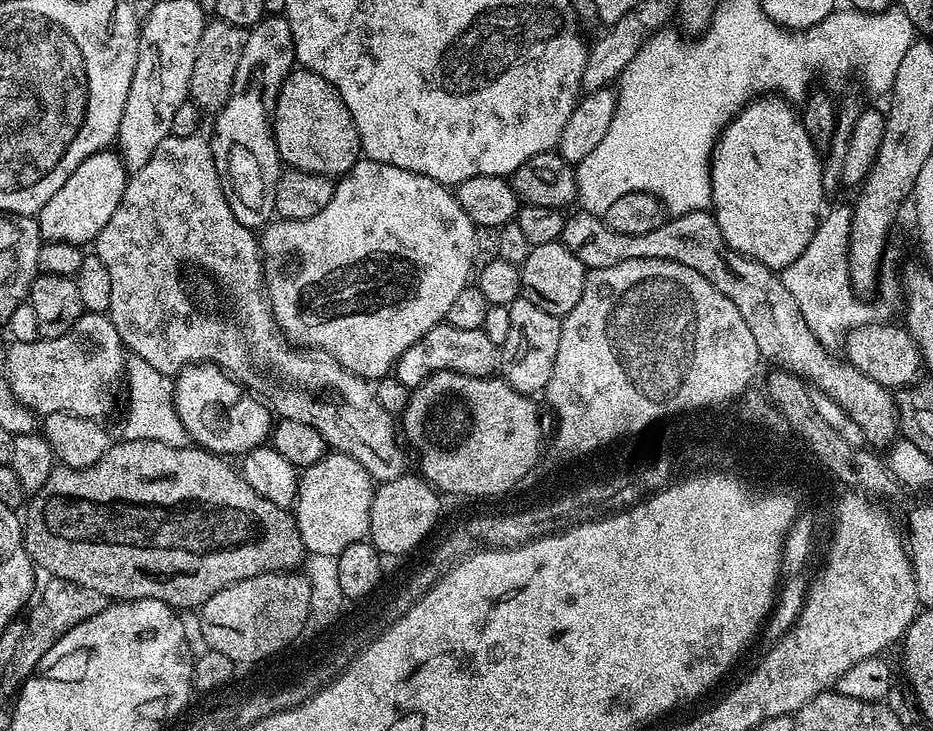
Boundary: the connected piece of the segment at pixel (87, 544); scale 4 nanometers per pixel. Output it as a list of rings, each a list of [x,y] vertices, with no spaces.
[[[121,439],[120,444],[113,443],[106,454],[89,468],[53,467],[50,478],[46,478],[46,486],[38,490],[27,501],[26,511],[22,516],[24,530],[24,549],[28,551],[33,565],[37,569],[48,571],[49,577],[66,578],[66,582],[78,582],[78,586],[86,586],[86,590],[98,590],[98,594],[107,596],[112,602],[130,600],[157,600],[173,610],[180,608],[199,609],[218,590],[230,586],[234,582],[242,582],[246,578],[254,578],[271,572],[291,572],[299,569],[306,557],[306,549],[300,531],[296,525],[295,515],[287,508],[279,508],[274,502],[262,498],[251,488],[243,475],[231,468],[225,457],[205,452],[199,446],[170,446],[166,442],[150,442],[149,440]]]

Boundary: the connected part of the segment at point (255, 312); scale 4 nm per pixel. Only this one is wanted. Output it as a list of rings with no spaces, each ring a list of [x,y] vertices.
[[[200,134],[190,137],[170,135],[164,139],[158,146],[154,158],[150,158],[150,162],[146,162],[146,166],[142,166],[142,170],[129,175],[128,184],[124,188],[122,202],[118,206],[118,210],[114,210],[110,222],[106,222],[106,226],[94,241],[95,255],[100,257],[106,270],[110,270],[110,306],[107,315],[118,330],[125,349],[131,355],[146,358],[146,362],[150,362],[150,366],[154,366],[154,370],[162,370],[169,374],[179,374],[187,364],[217,364],[241,388],[247,390],[257,400],[263,400],[277,417],[294,422],[306,422],[306,426],[314,426],[314,430],[318,430],[318,434],[322,434],[322,438],[328,443],[329,449],[344,452],[350,458],[357,460],[369,472],[373,481],[383,482],[405,475],[404,452],[396,445],[396,436],[398,440],[397,421],[379,404],[378,398],[373,392],[373,385],[364,377],[356,376],[350,370],[343,368],[330,354],[319,350],[309,350],[289,342],[284,333],[280,331],[276,321],[273,320],[272,309],[268,306],[264,291],[264,266],[257,233],[251,228],[242,226],[242,222],[238,222],[238,218],[234,218],[220,185],[220,175],[214,162],[212,145],[205,137],[204,140],[202,137],[203,135]]]

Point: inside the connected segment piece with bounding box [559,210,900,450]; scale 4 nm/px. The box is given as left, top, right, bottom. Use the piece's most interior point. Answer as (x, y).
(695, 239)

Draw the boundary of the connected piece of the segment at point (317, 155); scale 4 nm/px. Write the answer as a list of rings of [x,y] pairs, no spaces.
[[[297,67],[288,73],[270,119],[276,149],[289,169],[339,178],[361,159],[360,135],[340,91],[309,68]]]

